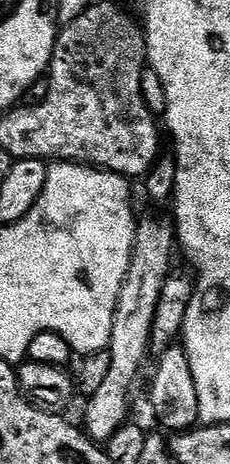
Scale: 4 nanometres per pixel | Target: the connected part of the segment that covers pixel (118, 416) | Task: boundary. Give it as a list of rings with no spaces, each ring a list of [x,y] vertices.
[[[141,218],[133,237],[133,251],[126,278],[119,289],[119,300],[115,304],[114,323],[111,327],[109,355],[111,369],[103,379],[99,392],[88,395],[85,406],[83,429],[94,444],[104,444],[120,426],[124,426],[129,414],[129,393],[145,366],[145,357],[150,357],[151,324],[155,322],[155,308],[159,306],[159,295],[167,276],[174,269],[175,226],[165,218]]]

